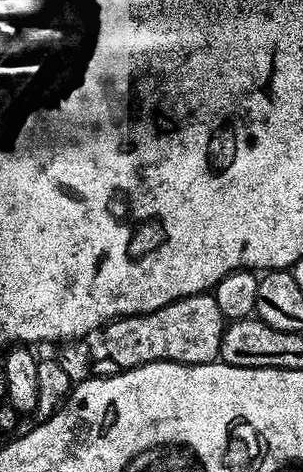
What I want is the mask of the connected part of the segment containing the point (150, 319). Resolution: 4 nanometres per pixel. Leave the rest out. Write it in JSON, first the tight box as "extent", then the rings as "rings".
{"extent":[100,292,228,370],"rings":[[[213,292],[197,293],[179,301],[168,303],[168,307],[160,307],[151,313],[141,313],[135,317],[119,317],[101,330],[100,338],[106,344],[105,356],[111,357],[119,364],[121,370],[135,369],[157,361],[171,361],[181,365],[207,365],[209,361],[219,360],[218,352],[222,342],[222,333],[228,322],[222,316],[220,307],[216,307]]]}

